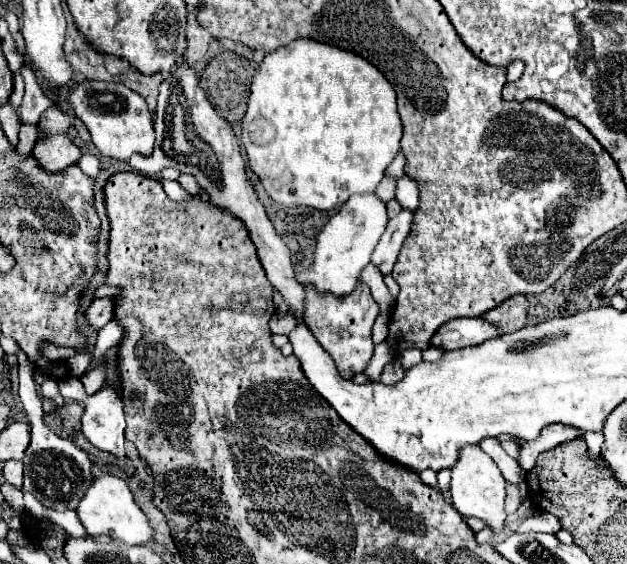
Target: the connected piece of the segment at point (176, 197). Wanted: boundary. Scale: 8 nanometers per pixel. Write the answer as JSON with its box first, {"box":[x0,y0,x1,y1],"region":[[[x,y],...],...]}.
{"box":[161,181,193,201],"region":[[[161,181],[163,183],[163,189],[165,189],[165,193],[169,195],[169,199],[173,199],[173,201],[191,201],[193,199],[193,195],[191,193],[187,193],[177,181]]]}

